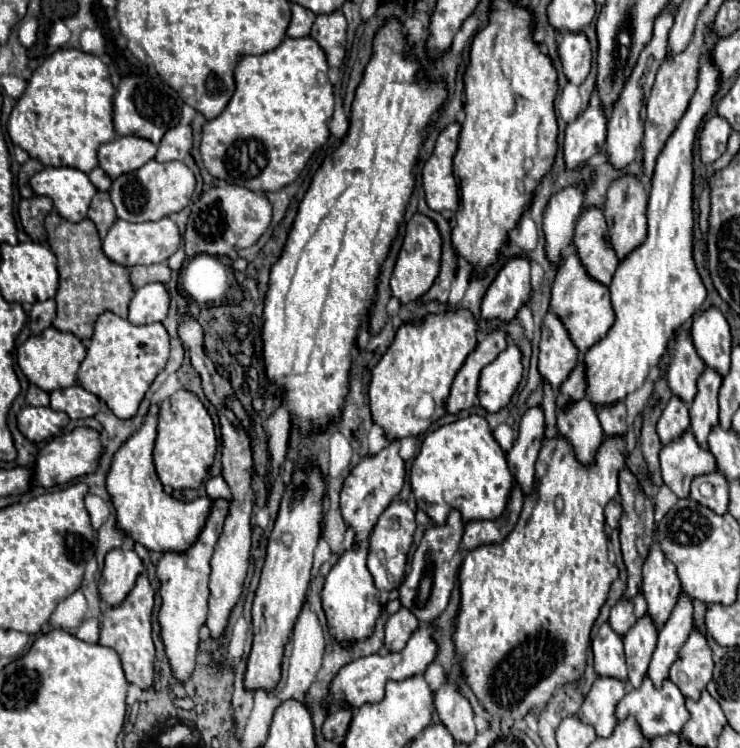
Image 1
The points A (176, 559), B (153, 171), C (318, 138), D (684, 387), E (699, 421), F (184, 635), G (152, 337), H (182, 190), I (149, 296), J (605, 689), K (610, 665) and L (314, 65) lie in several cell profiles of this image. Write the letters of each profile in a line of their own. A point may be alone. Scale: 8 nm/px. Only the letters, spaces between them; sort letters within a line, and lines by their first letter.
A F
B H
C L
D
E
G
I
J
K

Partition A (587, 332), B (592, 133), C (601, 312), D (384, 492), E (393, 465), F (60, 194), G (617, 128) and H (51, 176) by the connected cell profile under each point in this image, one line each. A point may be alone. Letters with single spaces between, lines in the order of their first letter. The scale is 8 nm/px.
A C
B
D E
F H
G

